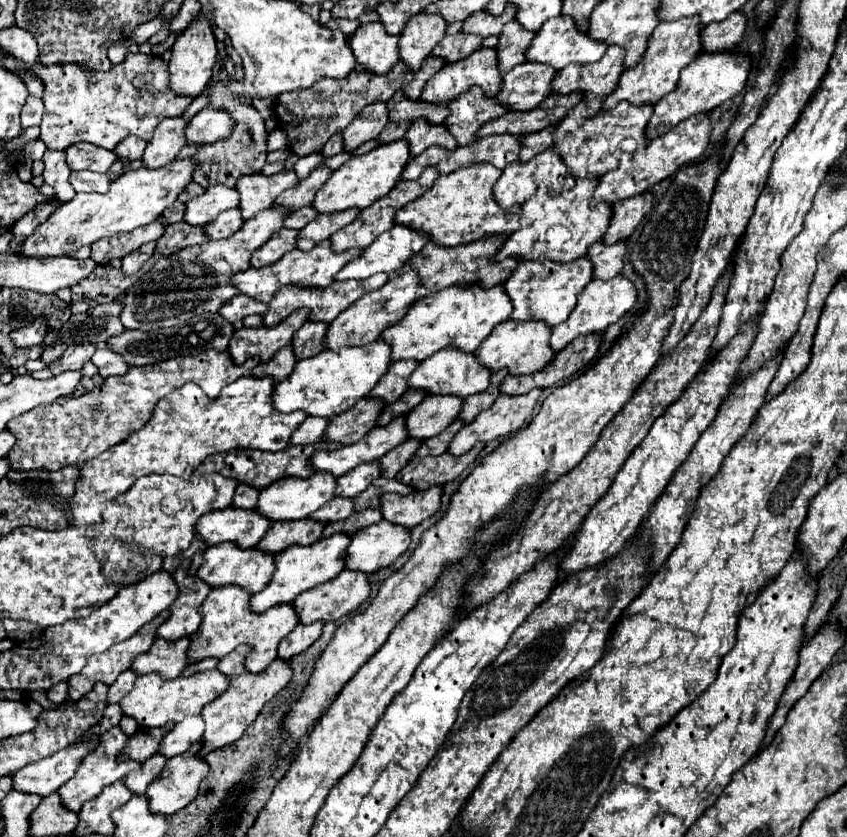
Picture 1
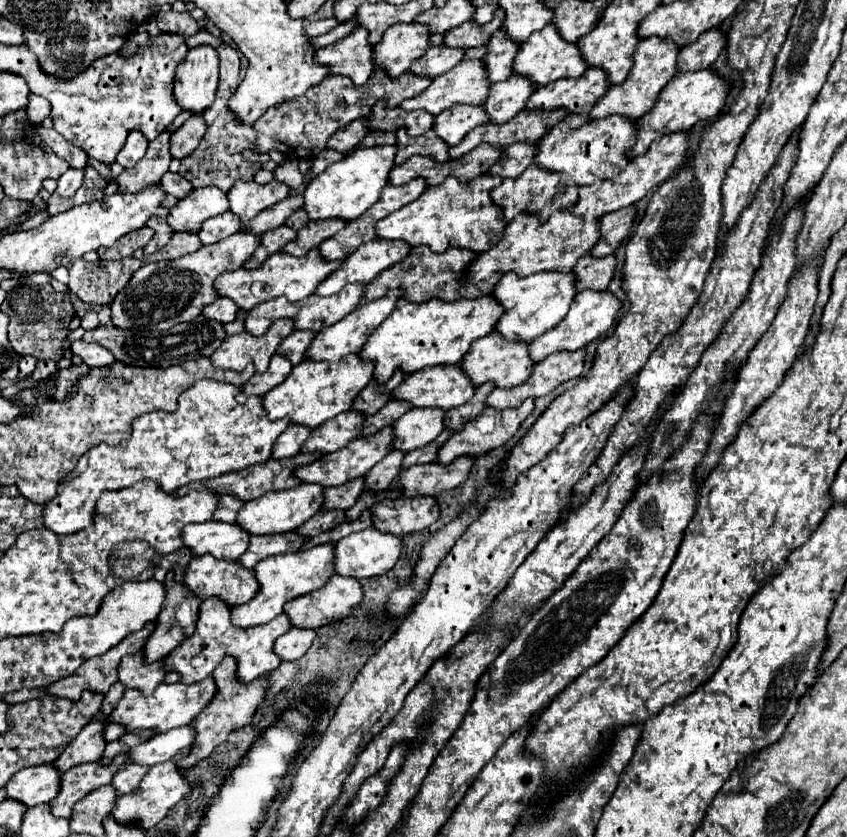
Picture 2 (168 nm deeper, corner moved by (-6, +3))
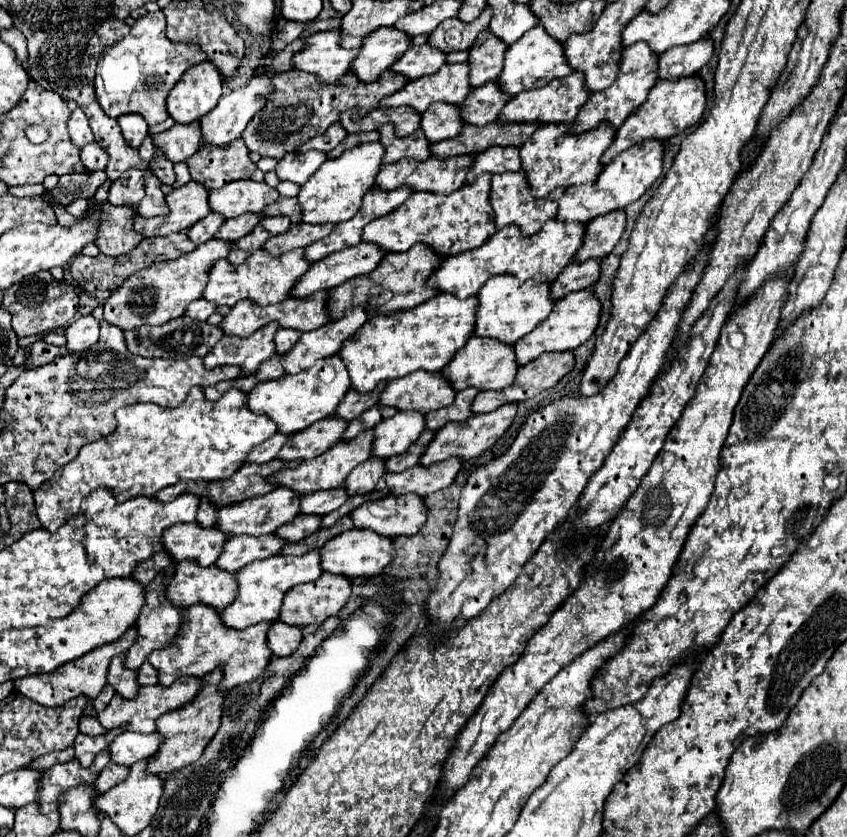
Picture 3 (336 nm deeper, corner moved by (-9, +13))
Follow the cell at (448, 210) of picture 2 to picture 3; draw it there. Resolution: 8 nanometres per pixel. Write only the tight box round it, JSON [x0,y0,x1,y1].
[362,174,494,256]

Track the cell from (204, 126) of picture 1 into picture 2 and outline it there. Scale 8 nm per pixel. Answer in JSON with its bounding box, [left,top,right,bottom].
[171,116,207,160]

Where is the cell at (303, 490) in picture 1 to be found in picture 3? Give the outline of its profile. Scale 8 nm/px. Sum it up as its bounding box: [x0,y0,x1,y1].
[216,486,302,536]

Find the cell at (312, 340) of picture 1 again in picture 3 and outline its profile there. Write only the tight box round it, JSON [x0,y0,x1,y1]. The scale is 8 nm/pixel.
[274,328,302,354]

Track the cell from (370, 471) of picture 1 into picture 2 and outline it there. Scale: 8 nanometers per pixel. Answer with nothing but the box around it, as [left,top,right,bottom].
[323,478,365,510]

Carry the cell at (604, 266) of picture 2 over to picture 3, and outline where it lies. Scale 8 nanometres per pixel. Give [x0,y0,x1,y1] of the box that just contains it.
[552,260,602,300]

